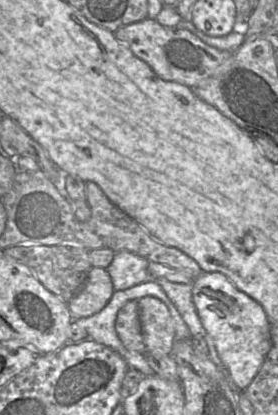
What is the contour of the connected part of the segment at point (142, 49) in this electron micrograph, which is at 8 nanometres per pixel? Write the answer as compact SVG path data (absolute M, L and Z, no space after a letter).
M150 18L127 24L113 33L135 56L146 62L158 77L190 88L212 75L216 68L235 52L219 50L206 44L187 29L163 26L156 19Z

